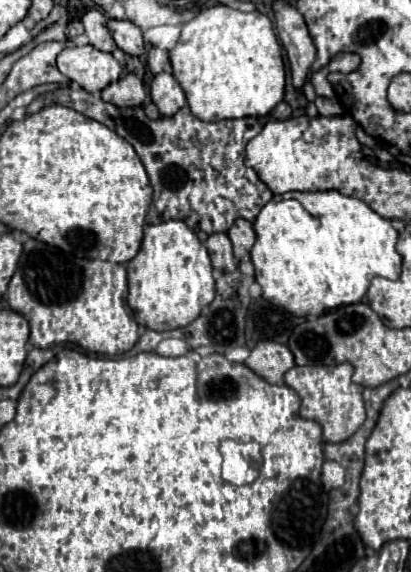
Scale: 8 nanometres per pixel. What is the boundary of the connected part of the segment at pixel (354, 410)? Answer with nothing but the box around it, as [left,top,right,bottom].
[285,365,365,443]

